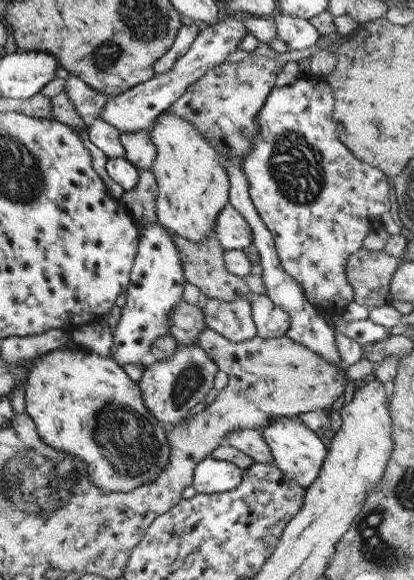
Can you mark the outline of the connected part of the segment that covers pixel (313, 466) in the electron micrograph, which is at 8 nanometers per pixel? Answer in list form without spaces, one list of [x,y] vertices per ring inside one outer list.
[[[277,416],[277,418],[271,418],[269,423],[263,427],[261,436],[269,447],[273,465],[284,477],[295,482],[304,490],[315,481],[322,466],[323,458],[327,454],[327,449],[321,443],[319,436],[315,435],[315,432],[305,427],[295,417]]]

